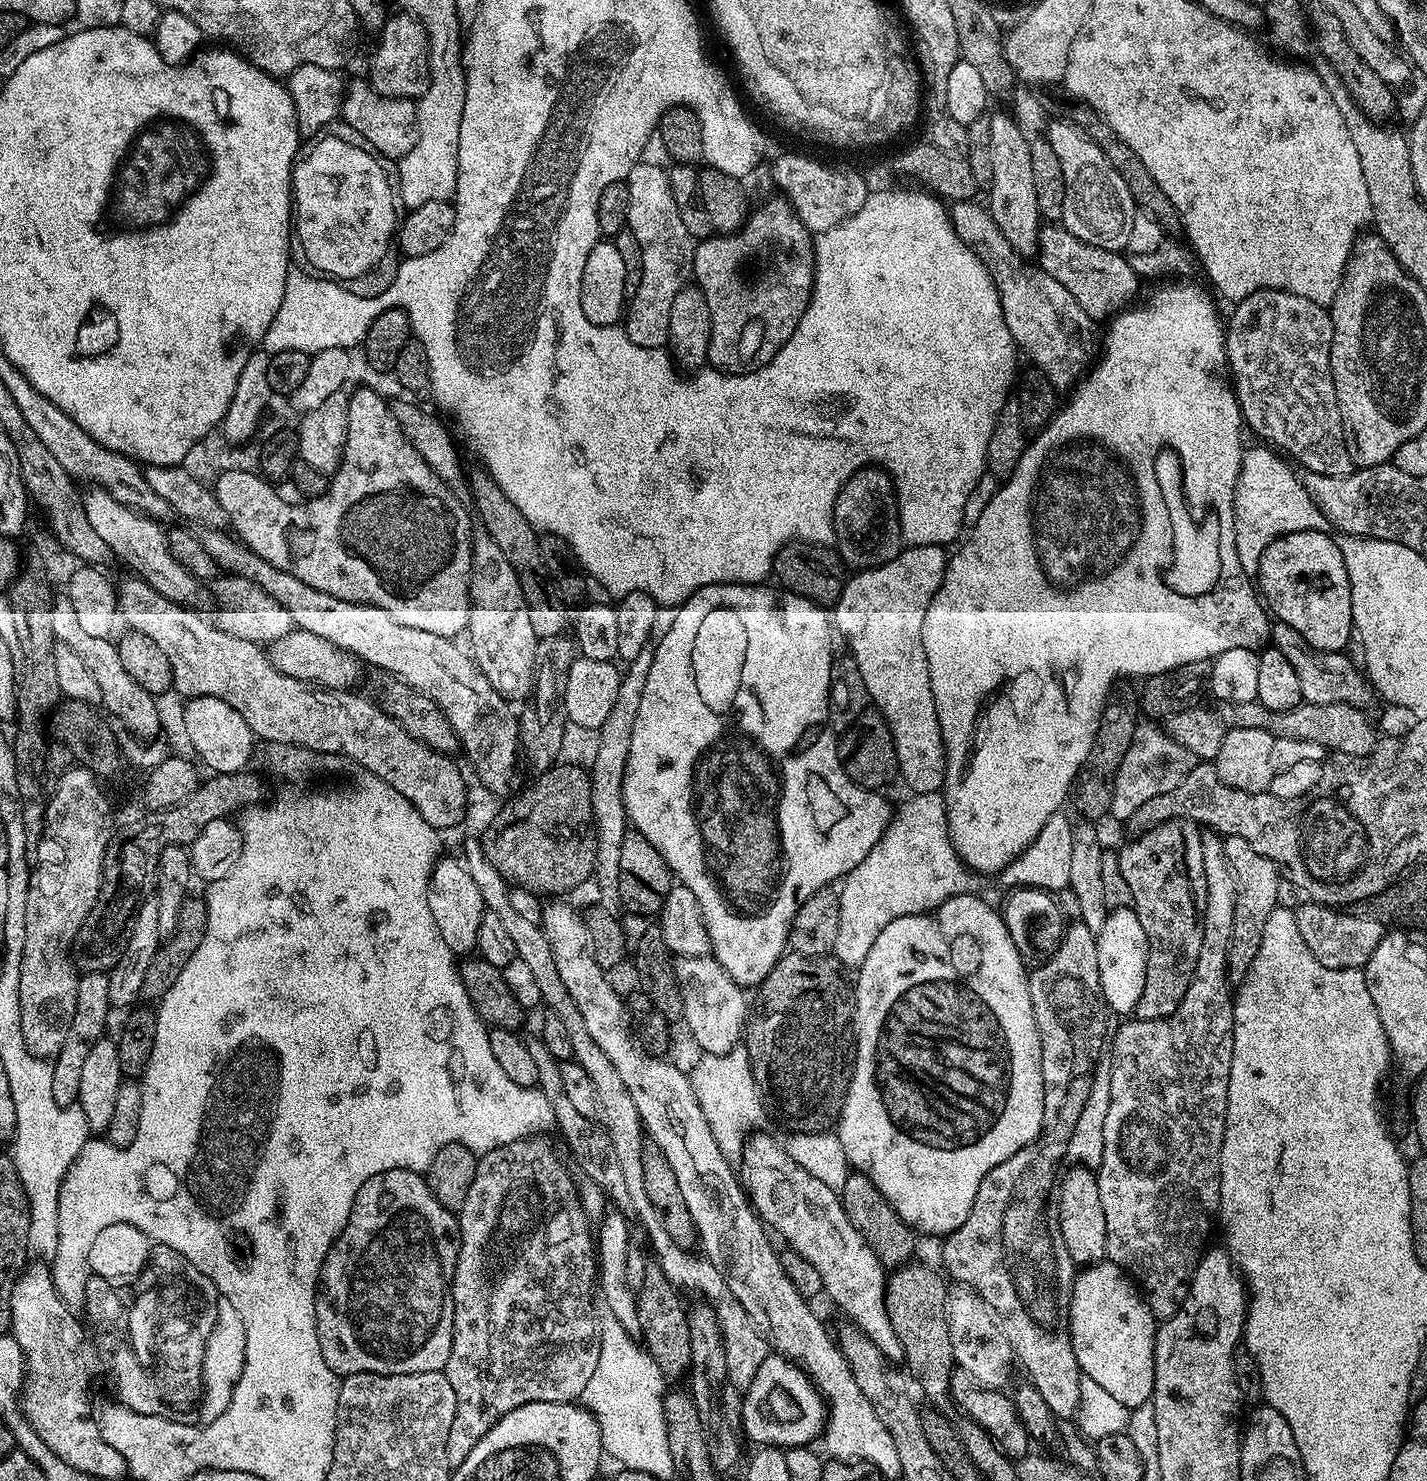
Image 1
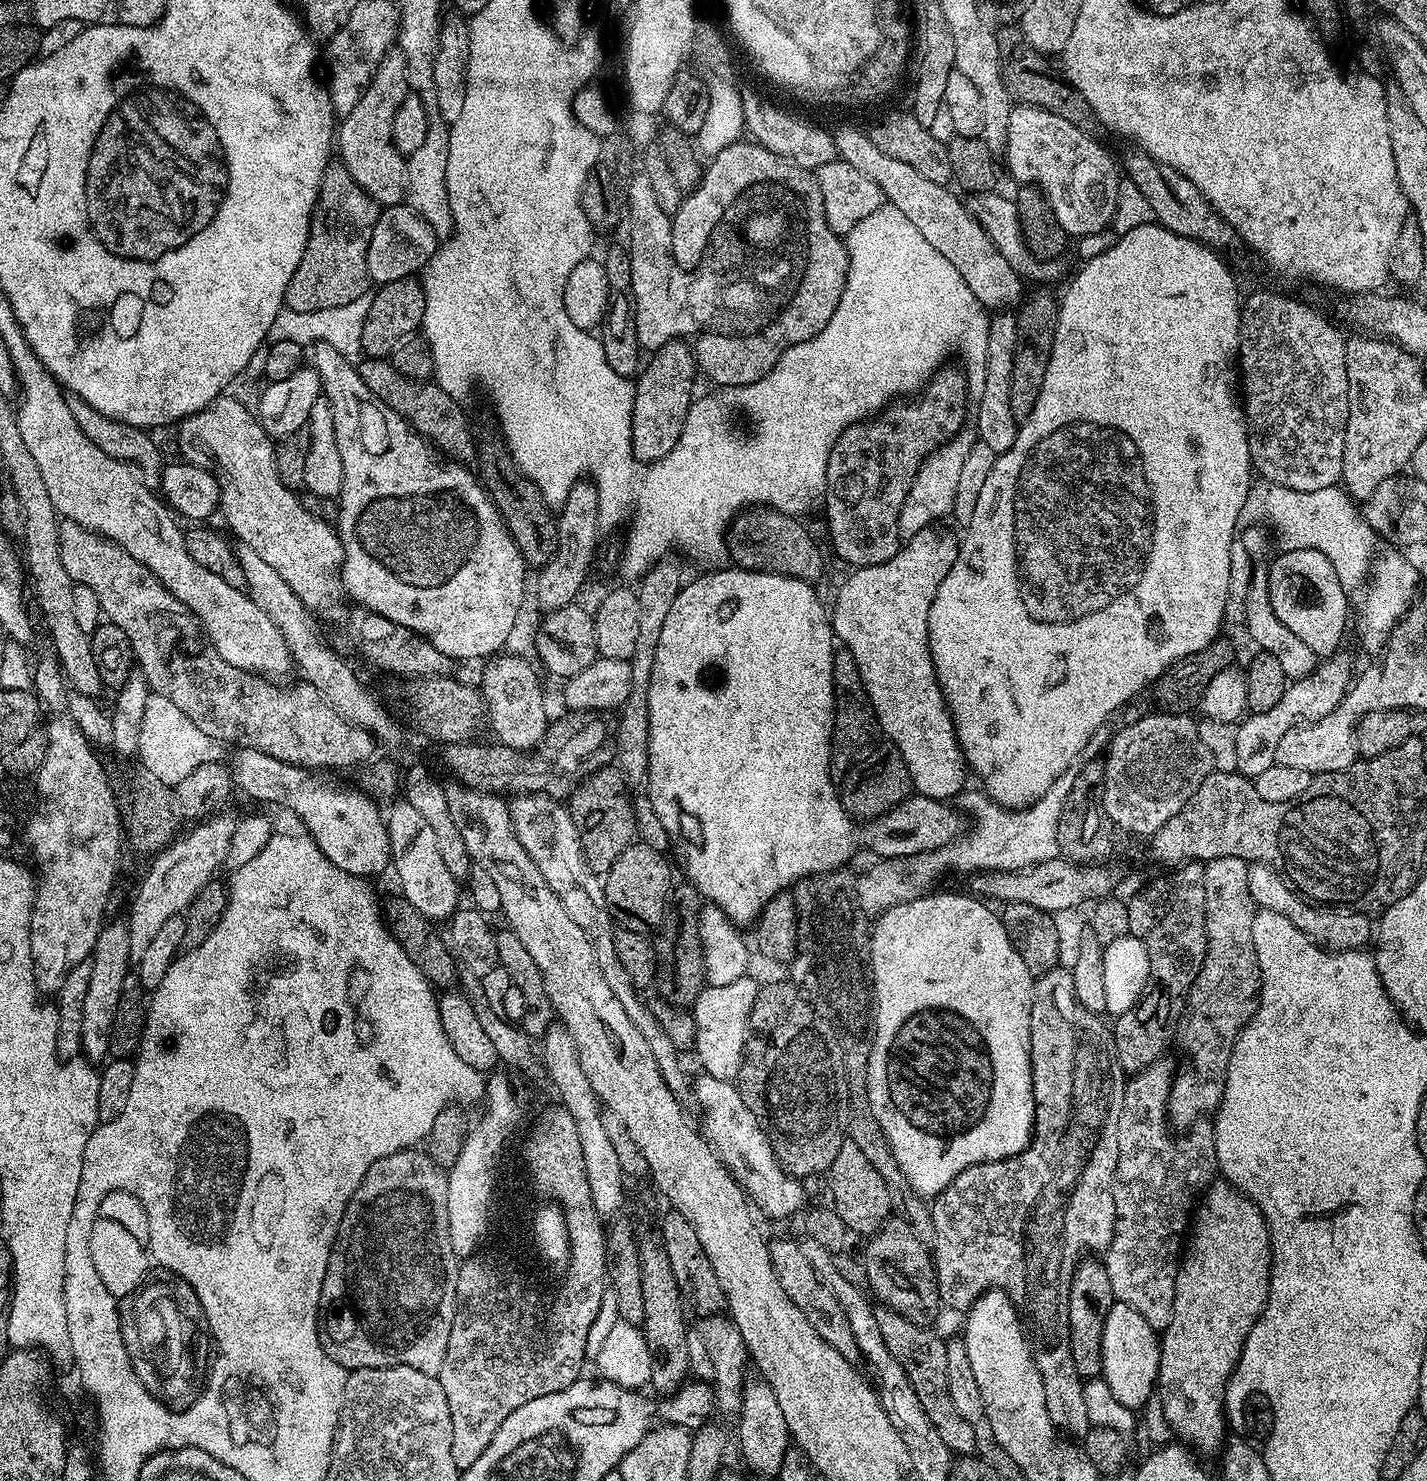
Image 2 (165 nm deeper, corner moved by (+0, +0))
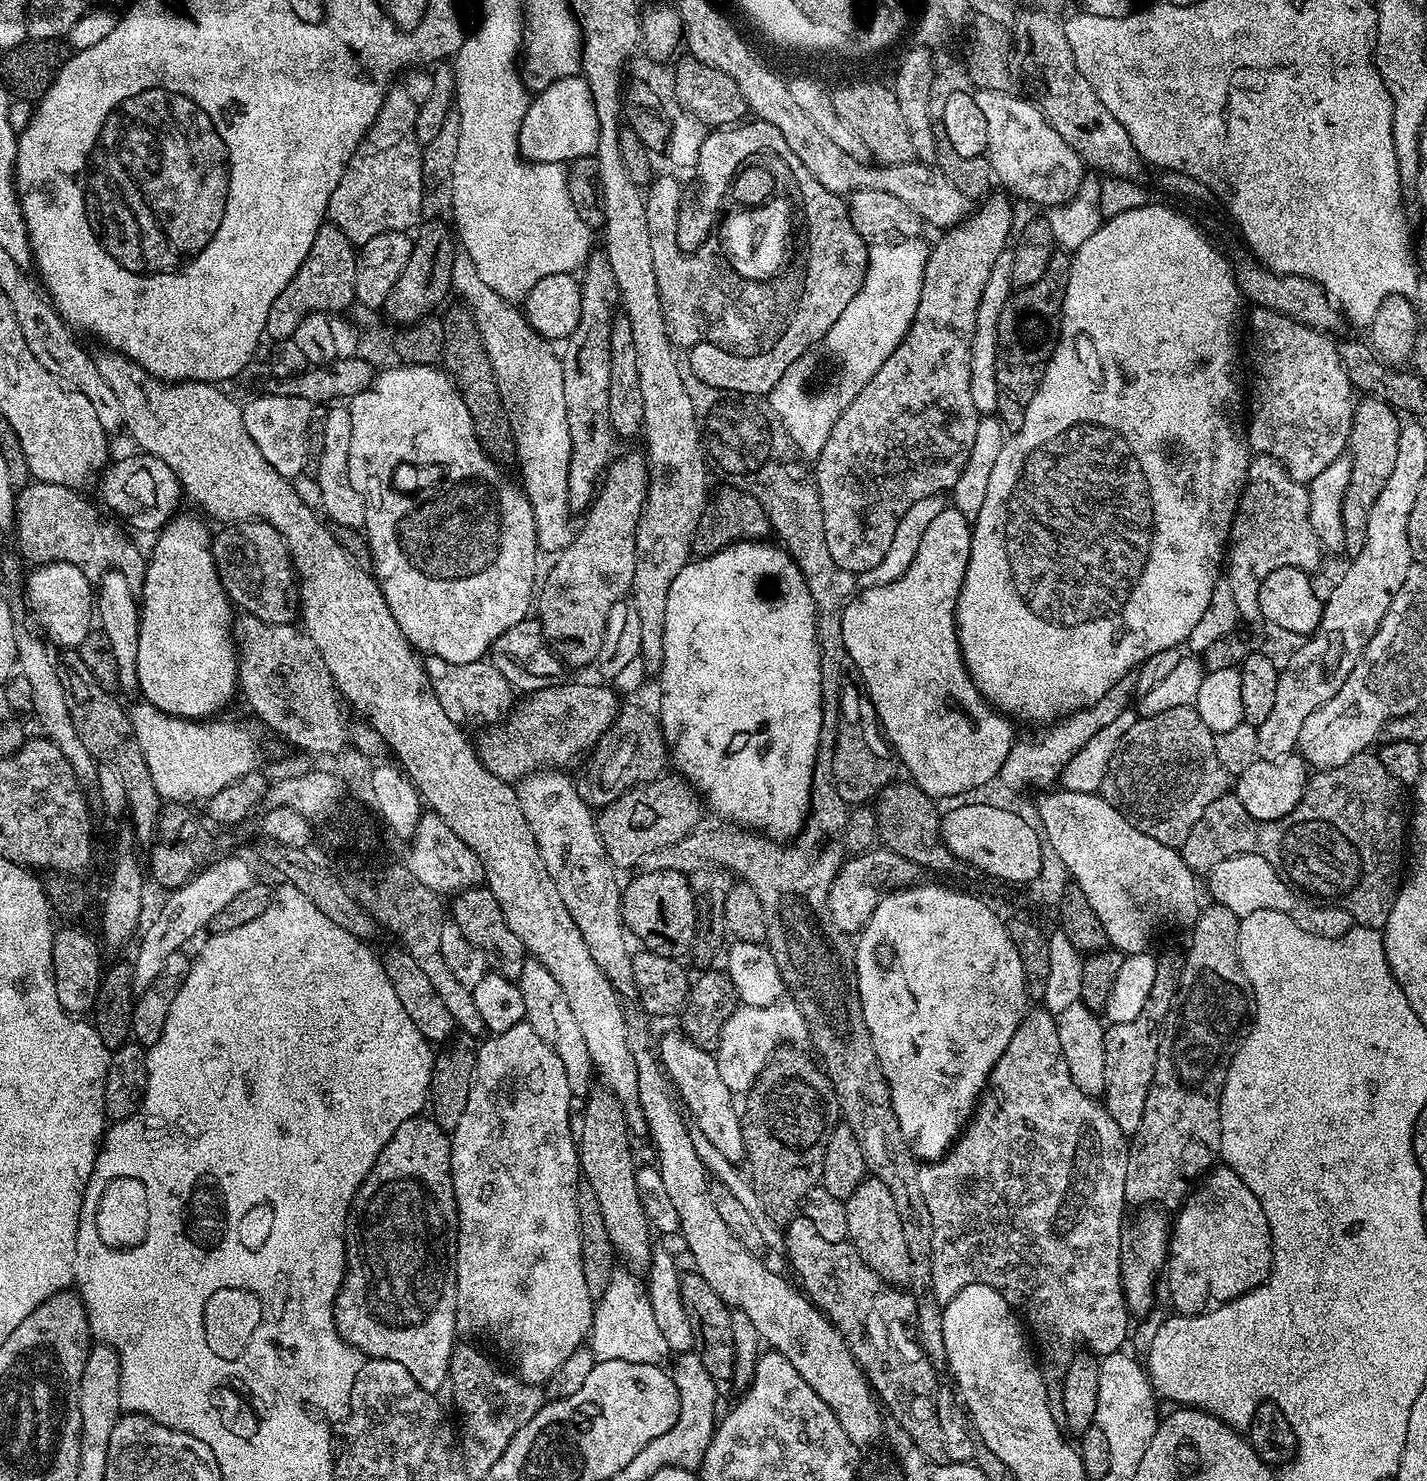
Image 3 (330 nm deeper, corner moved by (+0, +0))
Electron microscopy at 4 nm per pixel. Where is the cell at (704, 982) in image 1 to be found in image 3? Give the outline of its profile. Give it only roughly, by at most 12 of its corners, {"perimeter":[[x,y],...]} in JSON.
{"perimeter":[[793,1001],[741,1003],[714,1055],[746,1094],[777,1048],[807,1041]]}

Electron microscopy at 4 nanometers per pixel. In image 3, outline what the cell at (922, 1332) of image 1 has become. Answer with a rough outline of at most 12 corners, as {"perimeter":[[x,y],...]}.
{"perimeter":[[886,1182],[848,1199],[848,1240],[887,1284],[907,1285],[902,1218]]}

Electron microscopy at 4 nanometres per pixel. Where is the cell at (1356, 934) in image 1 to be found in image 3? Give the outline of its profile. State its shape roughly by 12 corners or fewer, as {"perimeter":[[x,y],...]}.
{"perimeter":[[1258,854],[1208,871],[1215,903],[1241,918],[1278,910],[1302,930],[1338,938],[1342,905],[1297,890]]}

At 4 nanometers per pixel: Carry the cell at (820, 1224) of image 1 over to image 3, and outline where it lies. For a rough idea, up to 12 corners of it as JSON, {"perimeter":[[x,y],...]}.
{"perimeter":[[659,1037],[660,1063],[695,1127],[745,1159],[741,1113],[715,1055]]}

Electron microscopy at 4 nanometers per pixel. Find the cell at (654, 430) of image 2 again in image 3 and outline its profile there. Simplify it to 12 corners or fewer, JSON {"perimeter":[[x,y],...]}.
{"perimeter":[[643,451],[609,463],[555,557],[538,619],[591,665],[631,593],[648,493]]}

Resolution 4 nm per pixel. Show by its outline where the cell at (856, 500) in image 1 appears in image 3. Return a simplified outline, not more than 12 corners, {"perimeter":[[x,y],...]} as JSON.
{"perimeter":[[1013,201],[931,245],[904,341],[815,457],[826,548],[875,573],[982,417],[974,322]]}

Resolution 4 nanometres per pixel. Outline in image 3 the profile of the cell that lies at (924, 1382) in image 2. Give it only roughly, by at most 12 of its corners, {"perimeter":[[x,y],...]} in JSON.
{"perimeter":[[802,1214],[784,1252],[887,1415],[935,1464],[938,1372],[911,1291]]}

